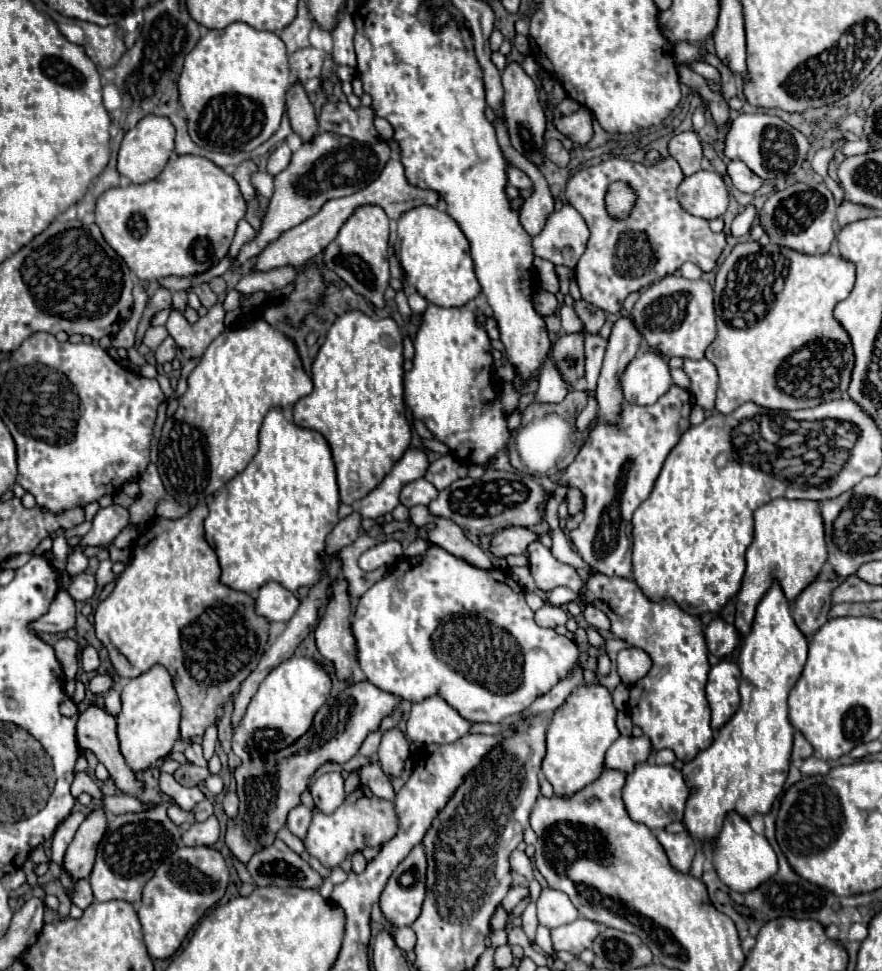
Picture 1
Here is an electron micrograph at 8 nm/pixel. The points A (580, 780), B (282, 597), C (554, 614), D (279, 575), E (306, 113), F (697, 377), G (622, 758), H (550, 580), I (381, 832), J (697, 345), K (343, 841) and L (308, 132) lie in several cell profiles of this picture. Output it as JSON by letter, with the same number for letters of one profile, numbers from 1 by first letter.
{"A":1,"B":2,"C":3,"D":4,"E":5,"F":6,"G":7,"H":8,"I":9,"J":10,"K":9,"L":5}

